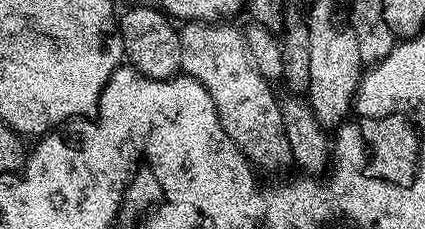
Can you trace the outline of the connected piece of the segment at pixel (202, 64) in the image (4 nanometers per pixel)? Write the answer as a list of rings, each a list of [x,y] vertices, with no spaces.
[[[189,21],[179,26],[180,42],[182,43],[182,63],[181,70],[187,76],[195,77],[210,91],[210,99],[214,99],[214,107],[218,111],[218,119],[234,139],[245,157],[252,162],[257,170],[263,169],[284,169],[287,165],[293,164],[290,143],[286,137],[284,124],[282,123],[282,111],[278,97],[272,94],[273,86],[256,69],[255,61],[250,59],[246,51],[243,32],[235,29],[232,23],[217,23],[214,21]]]

